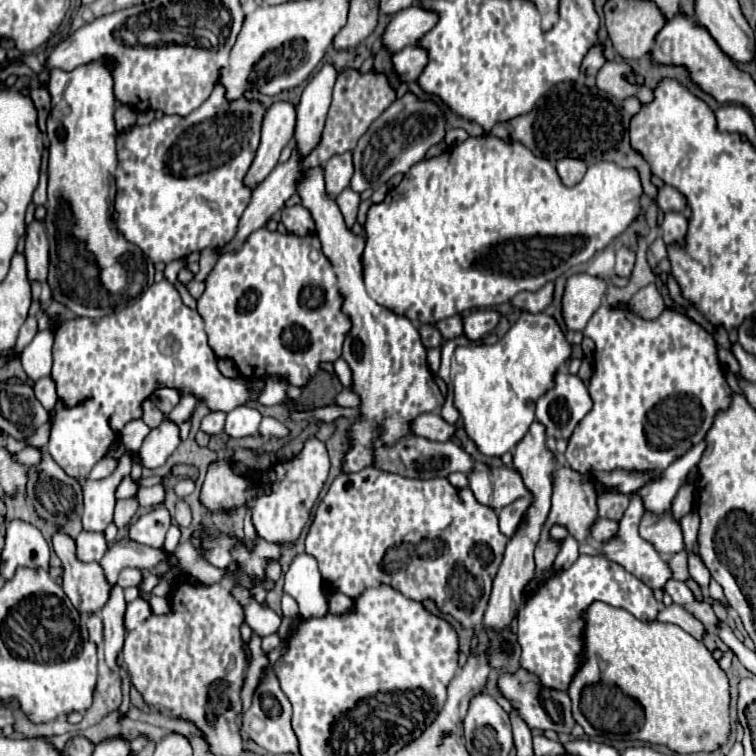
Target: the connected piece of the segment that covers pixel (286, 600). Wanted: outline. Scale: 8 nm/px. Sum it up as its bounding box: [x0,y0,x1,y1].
[281,594,298,617]

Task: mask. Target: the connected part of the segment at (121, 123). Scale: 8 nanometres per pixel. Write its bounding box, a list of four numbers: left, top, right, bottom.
[114,106,136,132]

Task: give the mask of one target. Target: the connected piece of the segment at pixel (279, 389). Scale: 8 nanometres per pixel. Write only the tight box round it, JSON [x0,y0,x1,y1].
[258,378,290,406]

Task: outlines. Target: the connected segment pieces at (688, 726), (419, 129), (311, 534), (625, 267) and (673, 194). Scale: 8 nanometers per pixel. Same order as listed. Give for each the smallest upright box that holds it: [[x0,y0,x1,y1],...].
[[568,602,732,754],[350,92,446,192],[306,468,508,630],[614,246,636,278],[656,184,686,212]]

